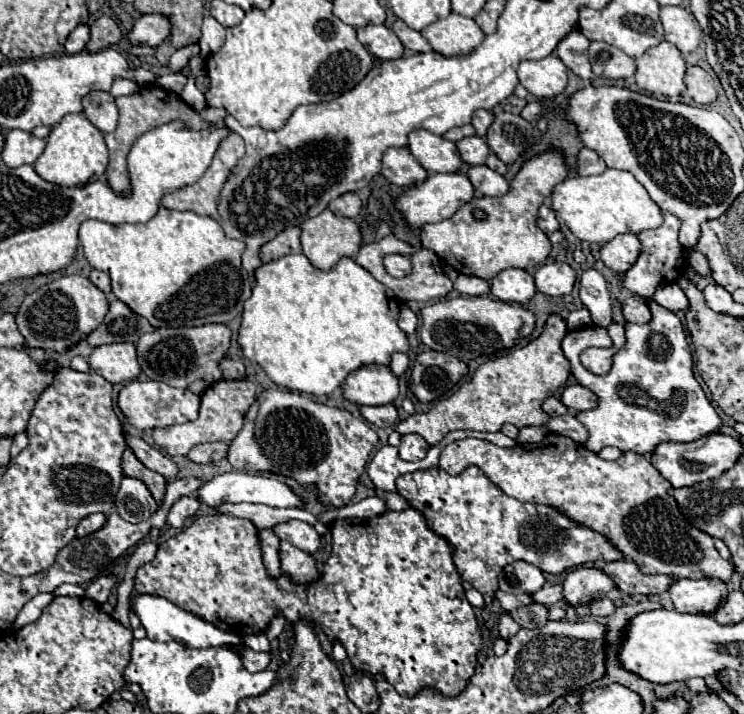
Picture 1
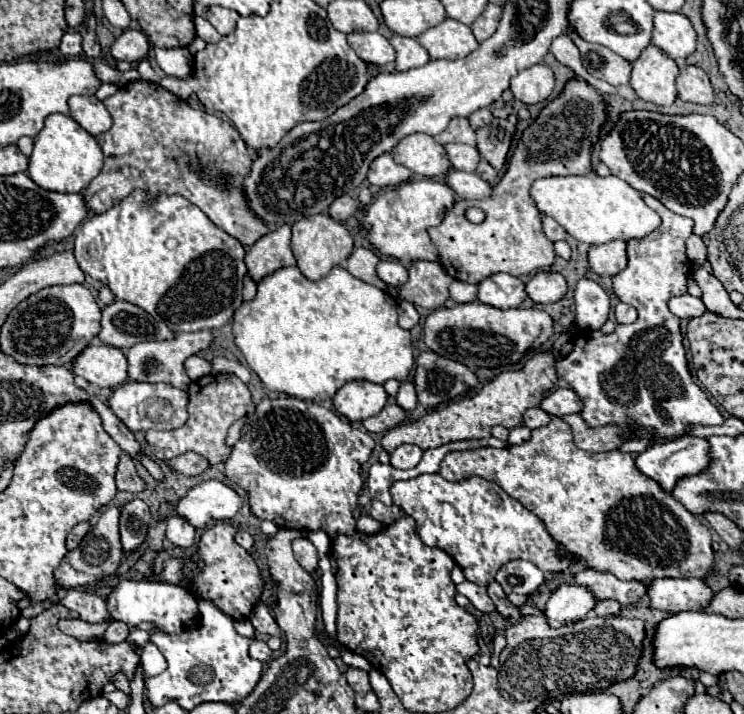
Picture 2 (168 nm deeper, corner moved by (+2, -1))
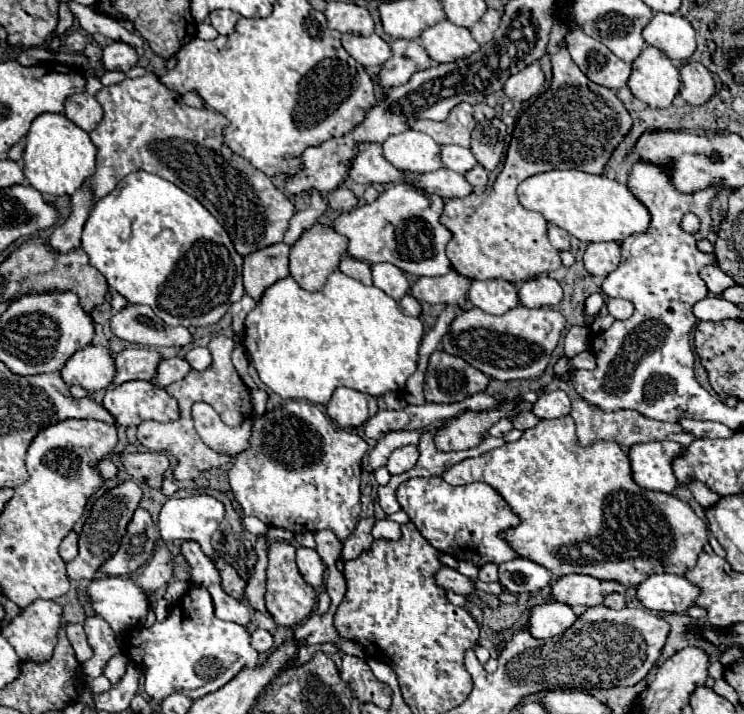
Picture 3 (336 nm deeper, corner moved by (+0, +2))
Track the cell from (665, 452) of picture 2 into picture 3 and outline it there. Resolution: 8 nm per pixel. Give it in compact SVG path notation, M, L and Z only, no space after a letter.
M648 441L632 445L628 453L632 479L644 489L672 493L676 487L672 459L682 453L684 449L674 441Z

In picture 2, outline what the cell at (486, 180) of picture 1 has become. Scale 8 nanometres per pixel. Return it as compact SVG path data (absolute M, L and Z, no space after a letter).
M450 170L446 174L446 184L456 192L456 196L468 200L482 200L492 192L492 186L486 184L486 180L482 180L476 172Z

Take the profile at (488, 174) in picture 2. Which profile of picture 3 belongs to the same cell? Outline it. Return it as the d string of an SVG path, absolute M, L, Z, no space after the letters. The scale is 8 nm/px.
M480 165L472 167L464 177L466 177L466 181L474 187L474 191L476 191L476 193L482 193L482 191L484 191L486 181L488 181L488 173L486 173L486 169L484 169L484 167L480 167Z

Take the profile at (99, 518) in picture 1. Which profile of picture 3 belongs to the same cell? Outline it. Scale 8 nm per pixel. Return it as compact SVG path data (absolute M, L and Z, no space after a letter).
M70 531L70 533L62 539L58 553L60 553L60 557L62 557L64 563L72 561L72 559L78 555L78 535L76 535L74 531Z

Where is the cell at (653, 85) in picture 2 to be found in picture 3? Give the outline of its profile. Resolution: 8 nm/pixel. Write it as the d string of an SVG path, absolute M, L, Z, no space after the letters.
M646 47L632 63L628 89L650 107L670 107L680 89L680 73L656 47Z

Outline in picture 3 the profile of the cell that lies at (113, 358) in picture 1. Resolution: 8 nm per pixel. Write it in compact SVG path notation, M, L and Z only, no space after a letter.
M88 345L76 351L60 371L60 377L68 385L80 385L86 391L102 391L112 385L116 375L114 359L106 347Z

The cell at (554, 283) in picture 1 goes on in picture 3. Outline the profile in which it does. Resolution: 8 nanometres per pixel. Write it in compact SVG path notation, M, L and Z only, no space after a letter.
M538 275L534 279L528 279L520 289L518 289L518 299L520 305L528 309L538 309L538 307L554 307L562 301L562 287L558 281L550 279L548 275Z

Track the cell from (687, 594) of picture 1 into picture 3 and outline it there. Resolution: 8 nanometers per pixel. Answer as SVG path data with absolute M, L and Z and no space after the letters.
M650 575L636 587L638 601L652 611L662 613L684 613L694 605L700 589L686 581L684 575Z

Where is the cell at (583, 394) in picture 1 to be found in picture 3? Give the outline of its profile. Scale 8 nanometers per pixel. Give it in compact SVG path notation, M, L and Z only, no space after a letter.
M548 391L538 397L538 401L532 407L532 413L536 413L538 419L558 419L570 413L570 399L564 391Z

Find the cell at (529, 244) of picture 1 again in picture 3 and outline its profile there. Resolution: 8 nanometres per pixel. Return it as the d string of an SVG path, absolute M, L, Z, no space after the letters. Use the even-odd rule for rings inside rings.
M558 49L550 55L550 63L552 83L518 117L504 167L494 185L480 195L472 193L444 203L440 223L452 231L446 255L452 269L468 279L506 279L520 283L560 269L558 251L546 235L548 223L540 213L526 211L518 203L518 183L552 169L578 169L600 175L612 151L632 129L632 117L622 101L612 89L592 83L572 61L568 49ZM608 119L612 123L606 123ZM608 129L612 129L612 139Z

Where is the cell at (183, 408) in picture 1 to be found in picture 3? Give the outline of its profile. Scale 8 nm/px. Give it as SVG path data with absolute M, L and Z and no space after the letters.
M128 381L122 385L114 385L106 391L104 399L102 399L102 407L114 417L116 425L128 427L128 425L140 425L142 421L174 421L180 417L178 413L178 403L176 399L172 399L166 389L154 387L148 381Z

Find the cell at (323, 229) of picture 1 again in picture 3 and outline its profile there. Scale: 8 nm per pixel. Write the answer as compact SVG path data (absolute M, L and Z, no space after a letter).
M314 225L290 247L290 277L306 291L320 291L326 283L326 277L338 269L338 263L342 255L346 253L348 239L336 233L332 227L326 225Z

